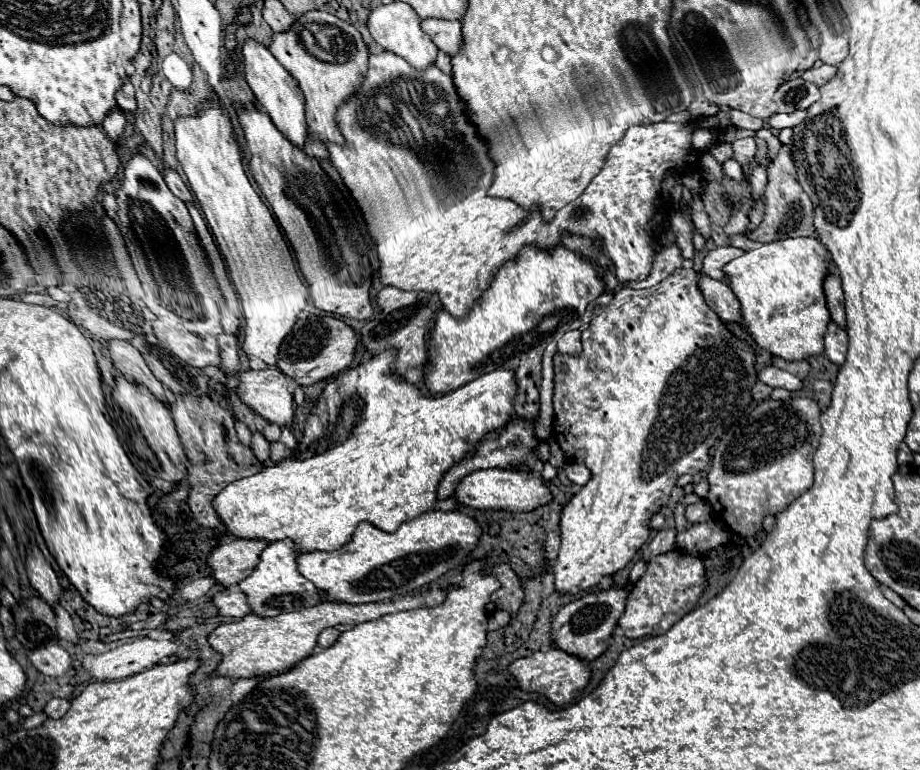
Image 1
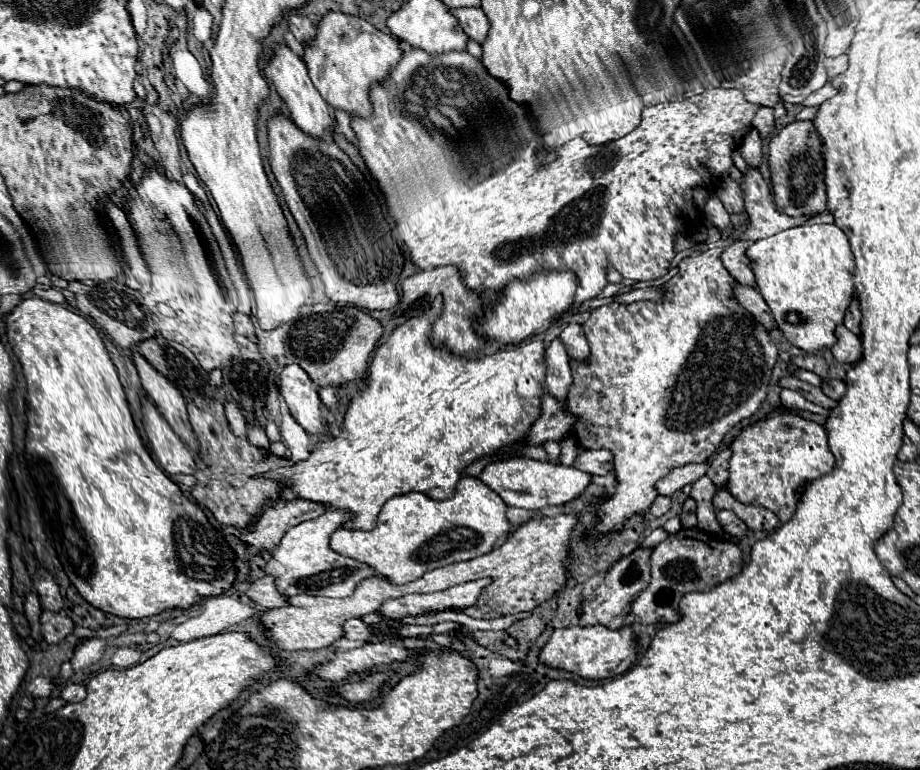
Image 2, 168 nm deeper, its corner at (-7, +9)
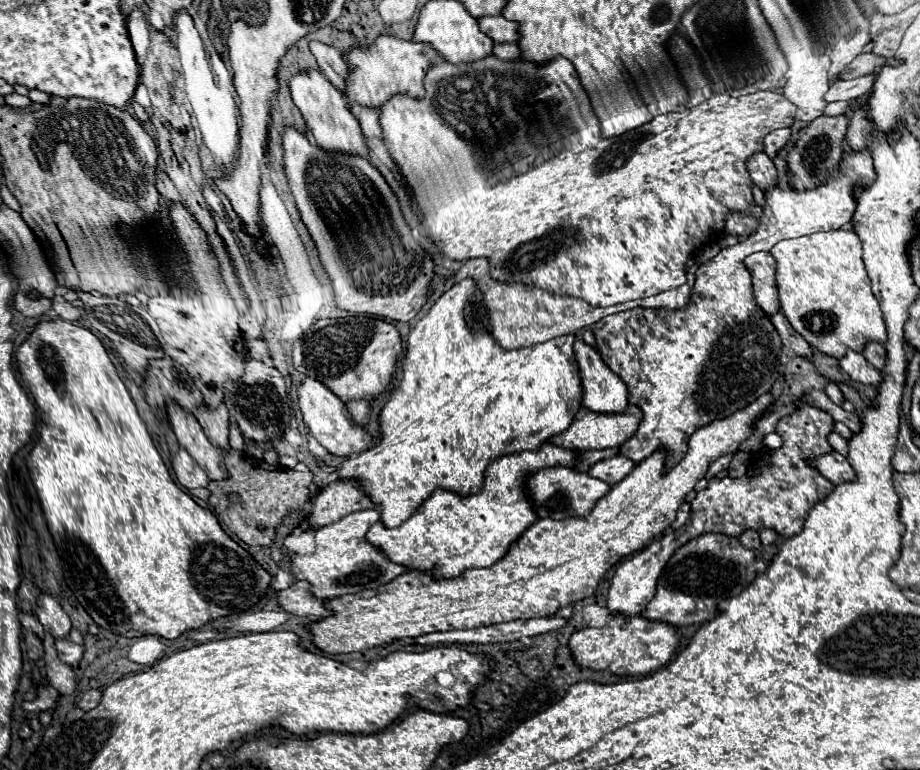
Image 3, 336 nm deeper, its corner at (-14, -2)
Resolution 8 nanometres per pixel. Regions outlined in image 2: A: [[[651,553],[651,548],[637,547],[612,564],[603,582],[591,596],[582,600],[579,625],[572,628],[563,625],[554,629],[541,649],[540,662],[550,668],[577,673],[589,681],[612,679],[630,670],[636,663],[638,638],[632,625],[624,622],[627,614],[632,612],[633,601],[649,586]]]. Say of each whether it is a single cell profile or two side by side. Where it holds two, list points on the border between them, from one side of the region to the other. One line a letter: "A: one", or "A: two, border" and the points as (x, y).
A: two, border (624, 624), (617, 628), (607, 627), (602, 623), (579, 625)

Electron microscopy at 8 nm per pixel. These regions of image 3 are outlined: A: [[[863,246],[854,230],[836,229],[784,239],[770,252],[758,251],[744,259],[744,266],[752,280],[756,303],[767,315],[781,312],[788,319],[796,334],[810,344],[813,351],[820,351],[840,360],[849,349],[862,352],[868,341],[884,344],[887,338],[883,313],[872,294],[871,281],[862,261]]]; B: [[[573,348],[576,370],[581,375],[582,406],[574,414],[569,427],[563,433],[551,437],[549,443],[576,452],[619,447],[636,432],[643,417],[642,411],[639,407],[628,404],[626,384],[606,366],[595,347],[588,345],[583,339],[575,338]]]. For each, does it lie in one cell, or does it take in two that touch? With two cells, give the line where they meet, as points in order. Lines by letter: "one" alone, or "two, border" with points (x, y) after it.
A: two, border (769, 252), (775, 260), (774, 277), (779, 311)
B: two, border (629, 404), (620, 412), (597, 412), (582, 406)

